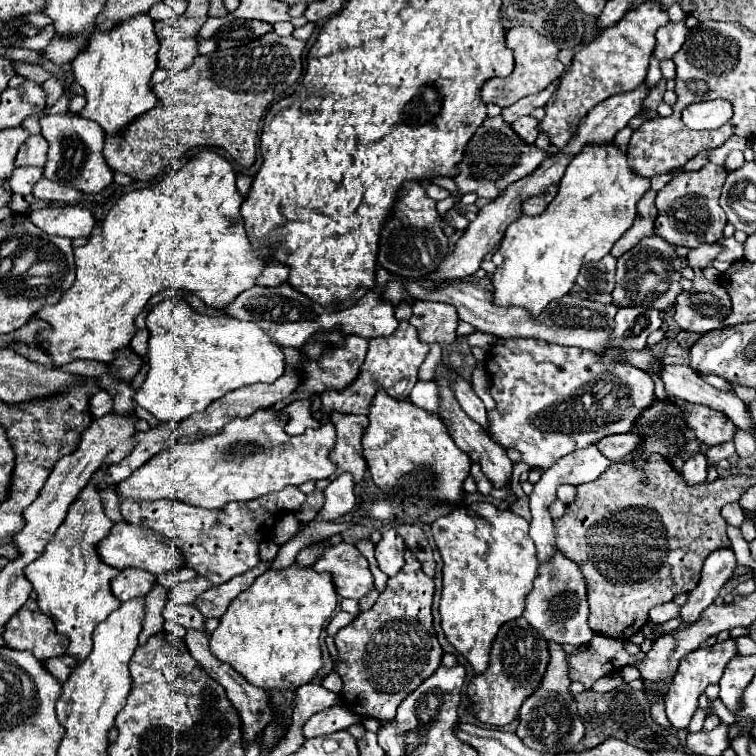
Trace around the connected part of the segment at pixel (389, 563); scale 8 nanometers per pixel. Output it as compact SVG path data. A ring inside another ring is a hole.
M388 529L382 535L380 543L376 545L378 569L388 577L392 577L394 573L398 573L398 569L402 569L402 561L404 561L402 549L404 549L404 541L394 529Z

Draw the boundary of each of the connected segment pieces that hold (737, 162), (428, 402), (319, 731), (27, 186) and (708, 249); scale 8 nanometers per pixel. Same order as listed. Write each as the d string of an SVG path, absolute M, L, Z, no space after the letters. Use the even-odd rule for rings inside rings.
M733 150L728 154L724 163L724 168L727 171L737 170L742 166L744 161L745 159L743 152L739 150Z
M418 381L416 387L414 387L412 393L410 393L410 401L412 401L416 407L420 407L420 409L438 415L438 409L440 409L438 385L436 385L434 381L430 381L430 383Z
M330 707L330 709L310 717L302 729L302 735L304 735L304 739L312 739L312 737L324 735L324 733L330 735L330 733L346 729L348 725L358 723L358 721L360 721L360 717L354 715L354 711L344 709L344 707Z
M16 167L12 177L8 179L8 185L14 193L22 193L22 195L28 195L32 193L32 187L34 183L42 177L42 169L40 167Z
M718 243L700 245L700 247L696 247L696 249L692 249L692 251L688 253L686 265L688 265L690 269L704 269L704 267L708 267L708 265L716 259L718 253L720 253L720 245L718 245Z

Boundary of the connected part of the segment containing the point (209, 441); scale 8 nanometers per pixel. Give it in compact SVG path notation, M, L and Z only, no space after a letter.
M264 409L248 417L248 429L242 429L240 419L230 421L226 429L218 435L204 437L200 441L178 441L178 445L166 453L160 453L158 457L150 459L142 469L134 471L126 481L118 483L116 491L120 501L124 499L138 499L138 501L156 501L156 499L170 499L170 501L182 501L188 505L204 507L204 509L220 509L230 501L252 501L262 495L282 491L286 485L302 485L306 481L318 481L328 479L334 475L334 463L328 459L330 451L336 443L336 433L331 419L322 414L318 429L306 429L304 435L288 435L284 433L286 417L276 415L274 409Z

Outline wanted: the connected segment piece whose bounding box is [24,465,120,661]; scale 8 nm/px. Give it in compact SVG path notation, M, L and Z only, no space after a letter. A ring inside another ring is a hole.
M102 465L92 475L88 485L70 505L64 523L58 527L42 555L24 569L24 577L38 593L40 611L52 617L52 621L56 621L56 629L70 637L68 655L78 657L78 661L82 661L92 649L92 631L96 629L96 625L120 607L120 601L110 593L110 581L120 571L106 565L98 555L98 543L110 535L110 529L114 525L104 515L102 497L100 493L96 493L98 481L104 477L106 469L108 465Z

